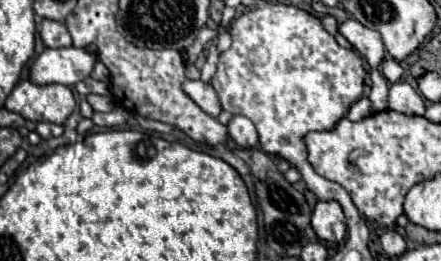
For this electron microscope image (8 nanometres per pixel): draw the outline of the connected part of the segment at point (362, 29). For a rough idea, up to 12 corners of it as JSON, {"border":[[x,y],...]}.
{"border":[[348,18],[338,30],[368,60],[380,66],[384,50],[380,34]]}

